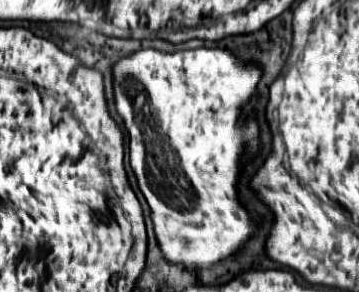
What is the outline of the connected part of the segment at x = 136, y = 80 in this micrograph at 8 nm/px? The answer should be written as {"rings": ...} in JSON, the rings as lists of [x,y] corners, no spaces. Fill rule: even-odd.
{"rings":[[[150,48],[150,50],[134,52],[132,56],[122,58],[114,66],[116,110],[122,116],[124,126],[128,130],[128,136],[130,136],[130,166],[136,174],[138,186],[140,186],[140,190],[142,190],[142,194],[144,194],[144,198],[152,210],[152,220],[154,220],[154,230],[156,230],[160,250],[174,264],[184,264],[184,268],[190,268],[190,266],[208,268],[208,266],[216,264],[218,260],[240,250],[256,230],[254,214],[250,210],[246,210],[236,198],[236,182],[238,182],[238,170],[240,170],[242,154],[248,152],[250,156],[254,156],[258,152],[258,124],[256,124],[254,116],[250,116],[242,128],[238,128],[236,122],[238,122],[238,116],[240,116],[242,108],[246,106],[246,102],[256,94],[258,82],[260,82],[260,68],[256,68],[254,64],[244,64],[242,60],[236,60],[236,56],[232,56],[228,50],[220,50],[220,48],[196,48],[196,50],[174,52],[174,54],[166,54],[166,52],[158,52],[158,50]]]}

